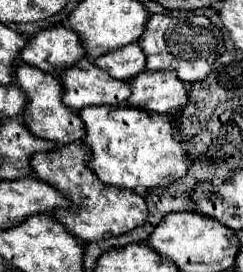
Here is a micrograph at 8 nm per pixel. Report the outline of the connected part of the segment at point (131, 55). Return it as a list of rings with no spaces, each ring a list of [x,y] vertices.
[[[129,44],[117,50],[109,50],[109,54],[99,56],[95,64],[105,72],[109,72],[111,78],[129,80],[137,72],[145,70],[145,54],[139,48],[139,44]]]

